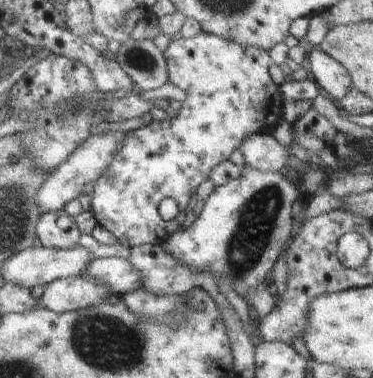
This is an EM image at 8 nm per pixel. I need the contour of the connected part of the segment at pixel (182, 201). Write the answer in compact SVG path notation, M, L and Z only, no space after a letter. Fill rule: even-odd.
M202 32L200 35L193 38L175 38L172 41L172 45L170 45L164 53L166 61L168 61L170 82L180 89L185 90L187 94L183 107L178 111L175 118L169 118L162 122L153 120L147 126L142 126L137 130L130 130L124 134L124 147L116 153L114 161L110 163L110 169L108 169L106 173L102 173L102 177L100 177L98 181L95 181L90 204L91 211L94 212L99 224L112 233L117 238L118 242L124 243L130 248L146 244L162 245L170 235L174 235L174 233L184 225L184 221L186 221L186 217L188 217L186 212L189 209L188 205L190 205L192 195L196 195L196 191L198 191L198 187L200 187L202 181L206 181L206 179L210 180L211 172L217 165L228 161L228 159L232 157L234 151L240 150L244 139L246 139L248 135L256 135L256 133L271 134L272 131L280 125L280 121L282 121L282 105L284 105L285 97L282 95L281 84L278 85L278 83L274 83L274 79L270 77L270 65L272 65L273 61L272 56L266 50L260 49L260 47L244 46L236 41L230 41L230 39L226 39L225 37L214 35L214 33ZM166 198L174 199L179 207L178 215L171 221L164 221L162 215L160 215L160 211L158 211L160 201Z

